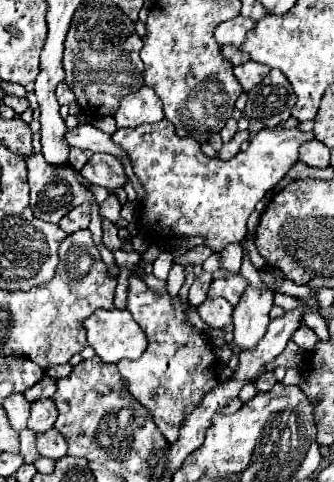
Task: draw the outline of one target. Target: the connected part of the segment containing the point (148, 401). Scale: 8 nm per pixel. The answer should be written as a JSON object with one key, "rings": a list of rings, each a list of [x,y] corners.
{"rings":[[[130,274],[126,310],[145,332],[148,348],[136,362],[122,360],[118,370],[130,394],[152,412],[154,424],[170,444],[176,440],[184,416],[200,404],[200,396],[218,386],[218,362],[210,340],[184,320],[184,312],[190,308],[192,306],[184,304],[180,298],[172,300],[168,292],[156,294],[144,280]]]}

